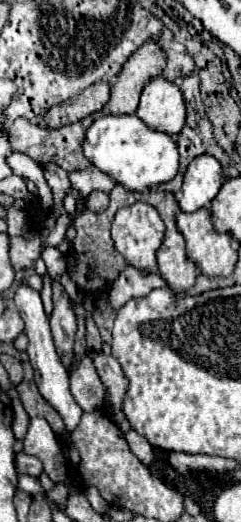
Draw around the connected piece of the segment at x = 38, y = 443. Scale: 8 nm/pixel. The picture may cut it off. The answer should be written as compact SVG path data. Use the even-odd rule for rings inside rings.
M33 417L29 431L23 439L23 453L35 455L43 461L45 473L50 478L66 478L68 474L59 437L53 433L43 417Z

